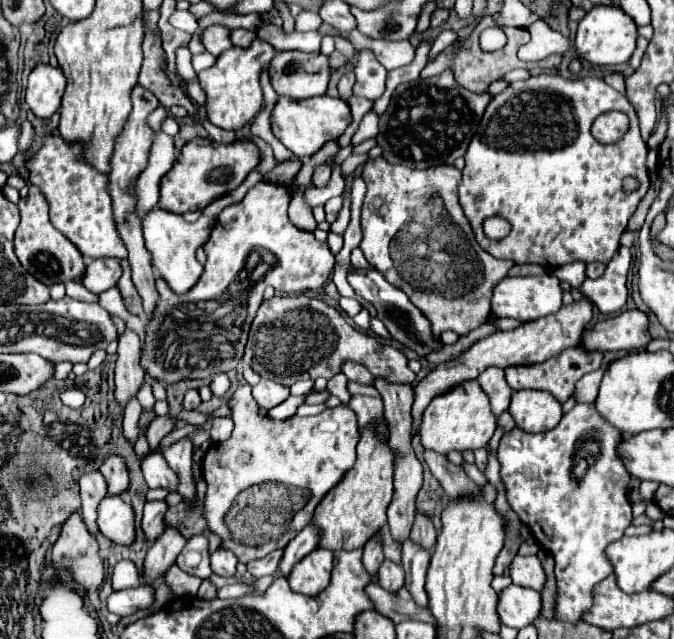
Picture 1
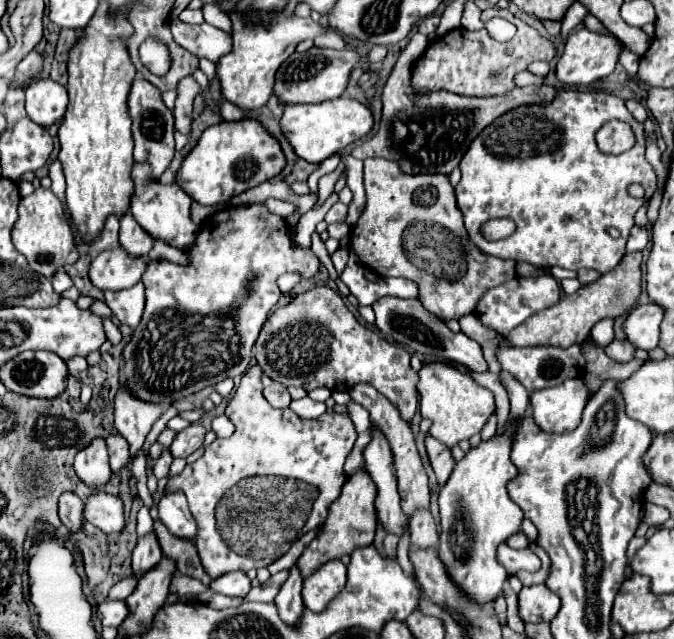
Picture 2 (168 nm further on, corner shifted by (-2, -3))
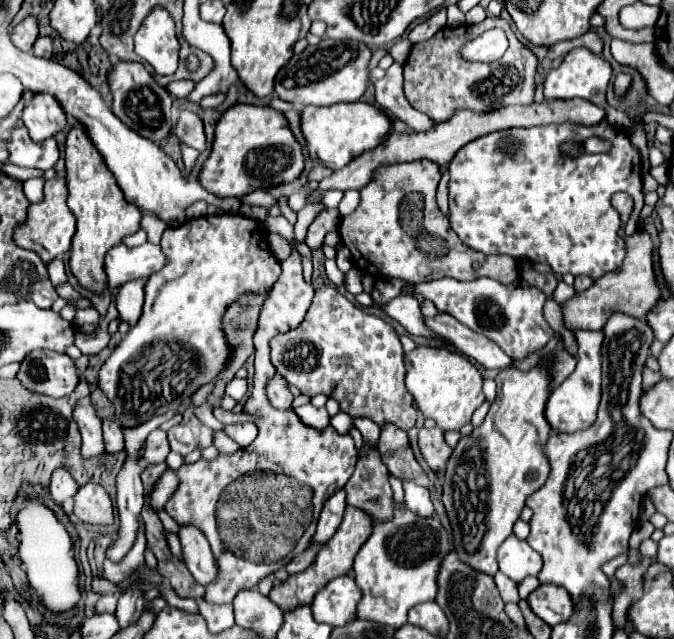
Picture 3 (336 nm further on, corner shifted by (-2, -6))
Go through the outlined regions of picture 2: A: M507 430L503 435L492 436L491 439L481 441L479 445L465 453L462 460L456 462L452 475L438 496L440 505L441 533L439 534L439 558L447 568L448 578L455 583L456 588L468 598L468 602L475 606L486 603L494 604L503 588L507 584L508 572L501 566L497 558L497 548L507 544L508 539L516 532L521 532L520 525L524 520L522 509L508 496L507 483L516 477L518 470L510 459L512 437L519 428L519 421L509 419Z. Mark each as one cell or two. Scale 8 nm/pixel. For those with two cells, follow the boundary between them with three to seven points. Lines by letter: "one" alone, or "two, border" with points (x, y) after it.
A: one

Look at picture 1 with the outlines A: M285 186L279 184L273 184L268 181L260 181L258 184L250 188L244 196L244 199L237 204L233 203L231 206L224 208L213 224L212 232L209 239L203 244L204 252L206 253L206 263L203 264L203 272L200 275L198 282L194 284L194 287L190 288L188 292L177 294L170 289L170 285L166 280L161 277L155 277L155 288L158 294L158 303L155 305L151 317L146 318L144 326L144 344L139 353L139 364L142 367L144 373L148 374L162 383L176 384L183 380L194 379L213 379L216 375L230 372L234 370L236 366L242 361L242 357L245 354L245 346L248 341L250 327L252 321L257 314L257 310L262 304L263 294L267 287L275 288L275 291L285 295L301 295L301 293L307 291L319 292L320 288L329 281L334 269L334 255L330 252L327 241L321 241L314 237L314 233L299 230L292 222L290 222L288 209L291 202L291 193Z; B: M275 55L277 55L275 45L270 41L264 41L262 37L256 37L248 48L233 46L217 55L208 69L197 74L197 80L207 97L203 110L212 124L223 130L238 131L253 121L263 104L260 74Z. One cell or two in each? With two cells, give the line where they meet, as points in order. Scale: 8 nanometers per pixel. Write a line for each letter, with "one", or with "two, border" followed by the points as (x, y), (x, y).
A: one
B: one

